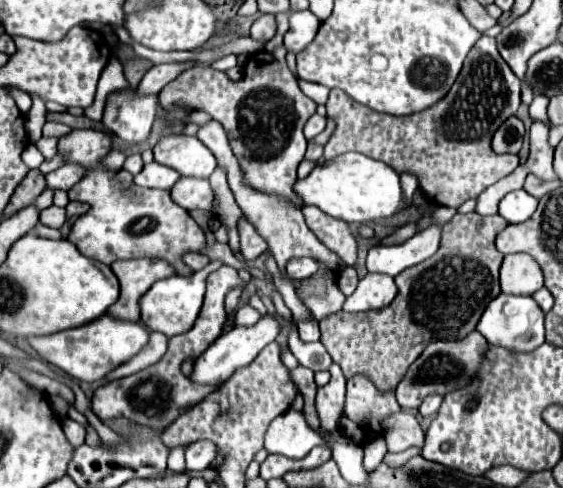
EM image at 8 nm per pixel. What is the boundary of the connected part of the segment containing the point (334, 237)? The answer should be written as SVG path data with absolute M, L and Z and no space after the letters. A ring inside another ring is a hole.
M303 206L303 216L313 234L329 246L329 250L337 252L347 266L355 266L357 262L357 238L353 236L347 222L331 218L329 214L317 210L315 206Z

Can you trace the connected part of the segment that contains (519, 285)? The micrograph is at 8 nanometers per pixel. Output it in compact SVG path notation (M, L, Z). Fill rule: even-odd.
M507 254L501 266L501 290L507 294L535 294L543 288L541 266L529 254Z

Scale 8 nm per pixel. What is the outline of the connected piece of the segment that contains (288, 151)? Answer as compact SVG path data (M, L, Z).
M281 46L275 52L257 52L249 56L243 68L243 78L231 82L225 72L213 68L189 68L161 90L161 106L165 110L201 110L221 122L227 132L233 154L239 160L243 182L263 194L289 200L297 210L303 202L293 192L297 182L297 166L305 156L307 140L303 126L315 112L317 104L301 94L295 76L285 62L287 50Z

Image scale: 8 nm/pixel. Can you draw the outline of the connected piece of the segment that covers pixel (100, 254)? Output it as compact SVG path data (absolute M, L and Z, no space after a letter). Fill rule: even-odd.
M73 130L71 134L59 138L59 154L63 154L67 162L83 164L87 168L87 176L69 190L69 200L91 204L91 210L79 216L73 224L69 240L79 248L81 254L103 264L151 256L173 262L173 266L177 266L177 274L187 276L189 268L181 262L181 254L197 252L199 248L203 248L203 244L206 244L203 230L185 208L177 206L171 200L169 192L141 190L133 184L133 176L129 172L103 170L101 158L109 150L109 134L97 130Z

